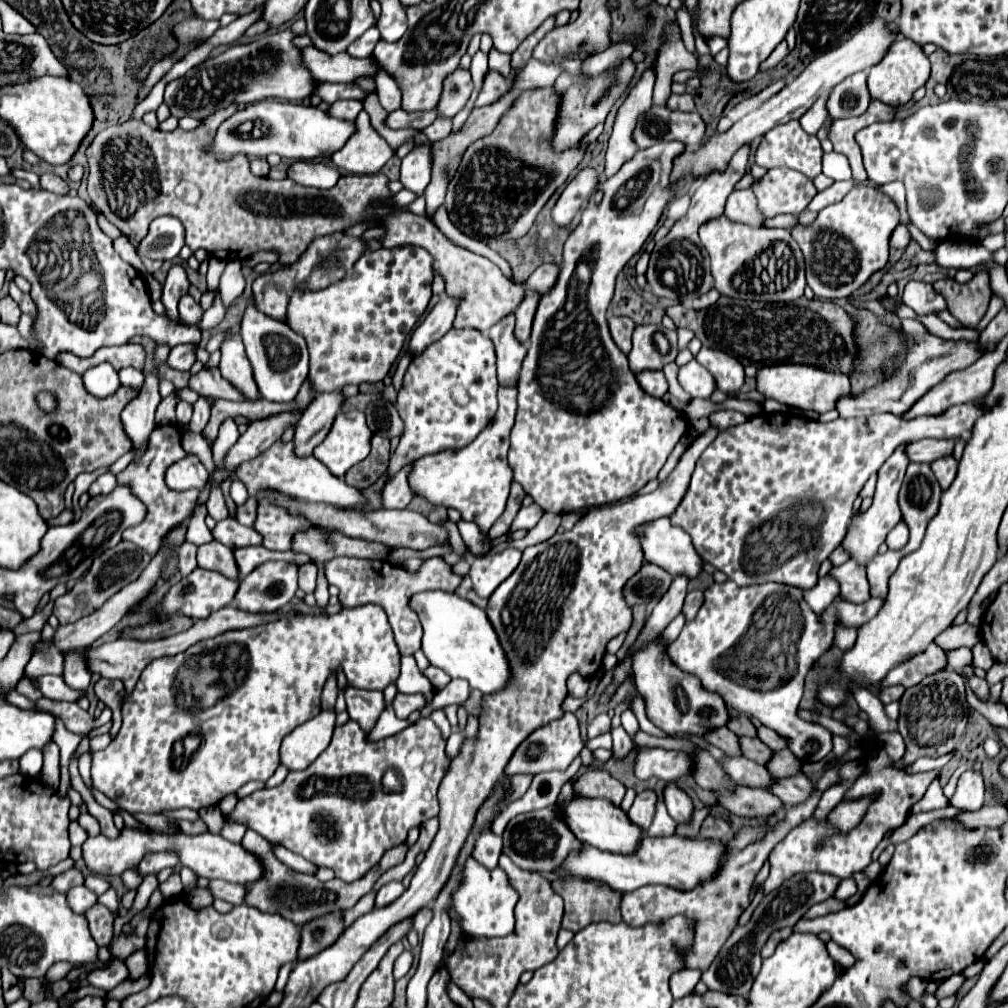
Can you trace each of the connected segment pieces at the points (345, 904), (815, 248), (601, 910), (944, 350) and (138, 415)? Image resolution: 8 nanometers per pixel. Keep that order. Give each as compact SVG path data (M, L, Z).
M247 830L243 840L241 840L241 846L259 856L259 860L263 862L265 870L263 870L263 880L255 880L255 884L245 884L245 902L247 906L253 906L261 912L267 912L267 914L281 914L283 918L295 922L297 926L303 926L315 918L321 918L325 914L331 914L331 912L337 912L337 910L345 910L345 908L353 908L359 898L363 898L375 884L375 880L389 868L401 864L405 860L405 854L407 854L407 844L399 844L399 848L391 848L391 852L387 852L383 856L383 860L371 868L371 872L367 872L367 876L363 876L363 880L355 880L351 884L339 880L339 878L333 878L329 882L319 882L315 876L307 876L307 874L299 874L295 870L291 870L289 866L285 866L283 862L277 860L277 856L273 854L273 848L271 844L259 836L257 832L253 830Z
M855 182L841 202L825 206L809 226L797 222L789 228L805 256L807 286L823 300L851 296L873 272L885 268L889 258L889 238L897 224L897 204L887 194L879 192L875 182Z
M553 880L553 890L565 902L563 928L579 932L593 922L621 922L619 900L621 892L613 888L599 888L583 880Z
M901 320L905 332L915 340L915 346L911 348L903 368L887 382L879 384L873 390L867 390L861 396L849 394L845 398L841 398L837 402L837 412L841 418L855 418L855 416L873 416L873 414L881 414L881 412L891 412L891 414L903 414L911 408L911 404L915 404L923 392L927 392L929 388L933 388L937 382L941 382L949 372L953 370L963 370L967 366L971 366L975 360L979 360L979 356L983 356L983 348L979 344L979 340L943 340L933 336L931 332L927 332L927 328L917 322L917 320Z
M145 372L145 382L141 392L135 400L127 404L123 410L123 426L129 438L133 440L133 448L137 448L137 458L141 458L147 450L149 434L153 432L155 424L155 410L161 402L159 394L159 378L157 372Z

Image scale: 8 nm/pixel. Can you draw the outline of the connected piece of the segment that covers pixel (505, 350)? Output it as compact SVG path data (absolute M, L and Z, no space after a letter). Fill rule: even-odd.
M505 316L489 330L489 338L495 346L497 356L497 378L505 386L513 386L519 376L519 364L523 362L523 356L527 354L527 348L519 344L519 340L513 334L515 328L515 316Z

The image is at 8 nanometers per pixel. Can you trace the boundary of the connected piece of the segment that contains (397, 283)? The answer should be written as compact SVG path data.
M379 248L361 256L347 276L321 292L295 292L287 308L287 324L299 332L309 346L309 378L313 388L321 392L341 390L347 384L379 382L387 376L391 364L399 356L405 338L423 316L431 300L431 280L435 276L431 268L431 256L423 248Z

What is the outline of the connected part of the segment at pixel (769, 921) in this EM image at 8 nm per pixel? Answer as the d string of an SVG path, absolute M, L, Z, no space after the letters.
M799 872L799 874L791 876L789 880L785 880L777 890L765 894L763 900L759 902L759 906L753 910L749 922L737 924L735 930L731 932L731 934L739 936L739 948L723 946L719 950L719 954L715 956L715 960L711 962L711 966L703 972L701 982L705 982L709 990L747 996L747 992L751 990L751 984L755 982L755 976L759 974L759 968L761 968L761 948L767 942L767 938L771 936L771 932L793 926L799 918L803 918L803 914L813 904L831 898L835 894L839 882L841 880L837 876L827 876L823 872Z

